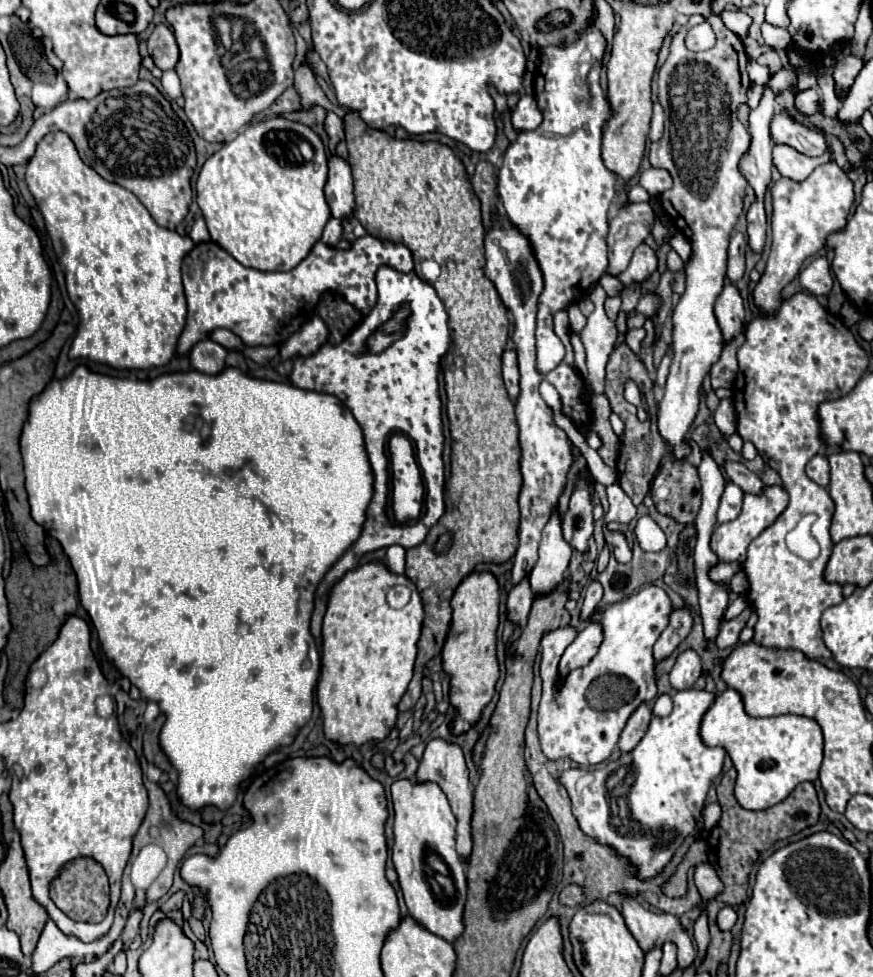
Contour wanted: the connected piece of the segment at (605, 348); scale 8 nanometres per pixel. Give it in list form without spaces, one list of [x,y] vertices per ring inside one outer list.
[[[596,284],[590,290],[588,298],[594,302],[596,308],[588,316],[588,322],[586,322],[584,330],[580,332],[580,338],[586,348],[586,364],[588,364],[586,386],[588,386],[590,396],[598,396],[604,392],[604,366],[616,344],[618,330],[616,330],[616,324],[612,320],[608,320],[608,316],[604,312],[606,294],[600,288],[600,284]]]

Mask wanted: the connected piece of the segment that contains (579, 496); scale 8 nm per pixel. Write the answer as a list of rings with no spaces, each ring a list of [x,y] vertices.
[[[588,470],[578,474],[574,492],[570,496],[568,512],[562,520],[564,538],[574,548],[584,552],[586,544],[594,530],[594,518],[592,518],[592,494],[594,494],[594,482],[592,474]]]

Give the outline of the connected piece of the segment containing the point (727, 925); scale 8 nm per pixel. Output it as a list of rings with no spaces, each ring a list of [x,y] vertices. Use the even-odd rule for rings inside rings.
[[[730,906],[722,908],[718,912],[718,926],[720,926],[720,930],[730,930],[734,924],[736,924],[736,912],[734,912],[734,908],[730,908]]]

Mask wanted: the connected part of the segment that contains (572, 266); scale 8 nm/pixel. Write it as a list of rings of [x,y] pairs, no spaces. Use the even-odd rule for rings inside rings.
[[[588,24],[576,38],[576,42],[568,44],[568,46],[546,46],[540,50],[540,66],[536,70],[536,82],[534,82],[534,98],[536,98],[536,104],[542,112],[542,124],[536,128],[536,130],[530,130],[530,132],[520,132],[516,142],[512,142],[504,154],[504,164],[498,172],[498,192],[502,196],[502,202],[504,202],[504,208],[506,208],[506,214],[510,218],[510,222],[516,222],[516,226],[520,226],[520,230],[524,230],[524,234],[528,234],[528,240],[532,242],[532,248],[536,250],[536,260],[540,262],[540,268],[542,268],[542,274],[544,274],[544,292],[540,294],[540,300],[538,300],[538,311],[536,316],[536,370],[540,374],[546,374],[550,372],[552,368],[556,368],[560,362],[562,362],[565,356],[565,348],[560,341],[560,338],[554,334],[554,326],[552,326],[552,318],[558,310],[566,308],[570,302],[574,300],[582,300],[588,290],[600,280],[600,276],[606,272],[606,266],[608,266],[608,246],[606,246],[606,234],[608,234],[608,208],[610,208],[610,202],[614,200],[616,196],[616,184],[618,184],[618,176],[608,170],[602,162],[602,156],[600,156],[600,146],[602,146],[602,128],[604,128],[604,122],[612,116],[612,108],[604,96],[604,90],[600,88],[600,66],[602,66],[602,56],[604,56],[604,50],[606,50],[606,38],[602,36],[602,32],[594,26],[594,24]]]

